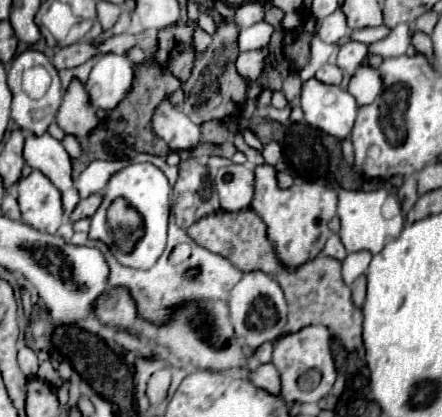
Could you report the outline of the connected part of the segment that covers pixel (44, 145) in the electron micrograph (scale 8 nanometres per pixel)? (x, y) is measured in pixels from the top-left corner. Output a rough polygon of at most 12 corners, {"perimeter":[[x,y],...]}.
{"perimeter":[[50,133],[26,135],[24,161],[62,191],[70,213],[80,201],[70,155]]}

